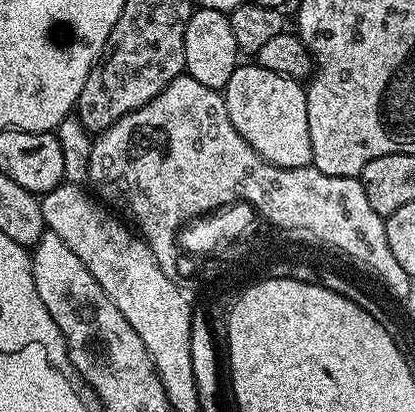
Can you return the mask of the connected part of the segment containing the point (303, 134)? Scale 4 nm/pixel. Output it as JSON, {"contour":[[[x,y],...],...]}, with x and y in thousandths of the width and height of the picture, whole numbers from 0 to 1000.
{"contour":[[[614,153],[571,155],[564,182],[554,182],[554,201],[535,218],[545,279],[554,299],[564,299],[564,318],[612,357],[612,367],[631,386],[641,386],[672,410],[730,410],[749,403],[752,369],[747,367],[747,299],[737,299],[735,209],[711,187],[670,182],[660,172],[641,172]]]}

